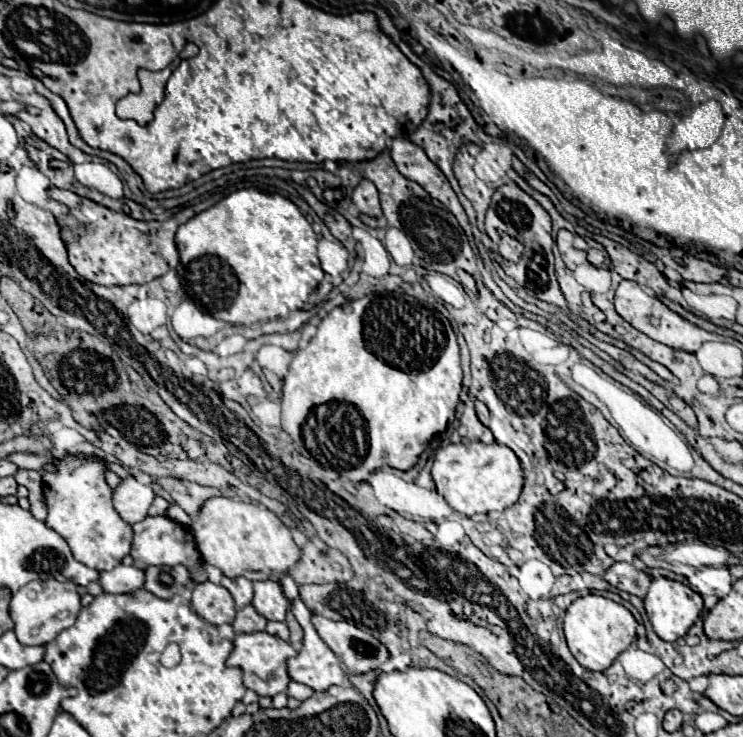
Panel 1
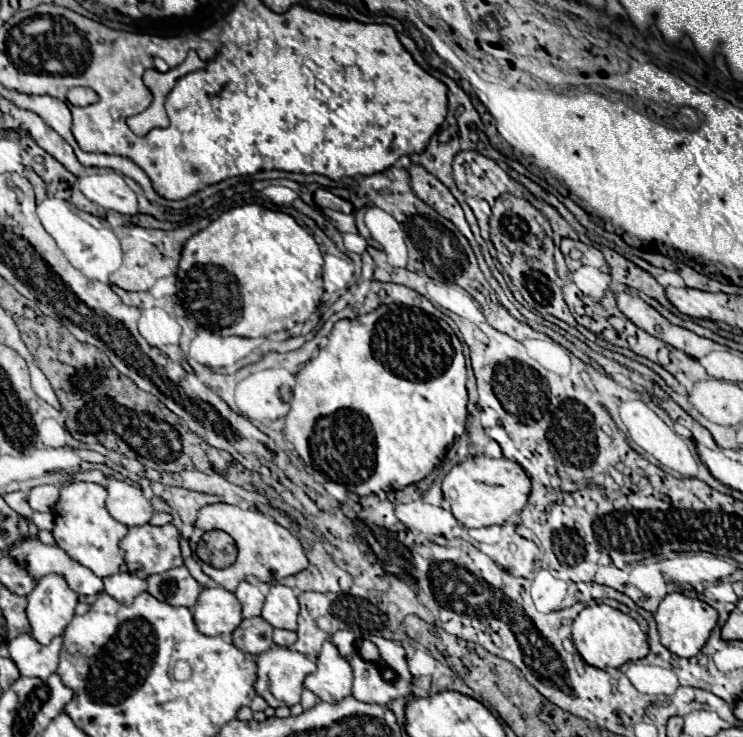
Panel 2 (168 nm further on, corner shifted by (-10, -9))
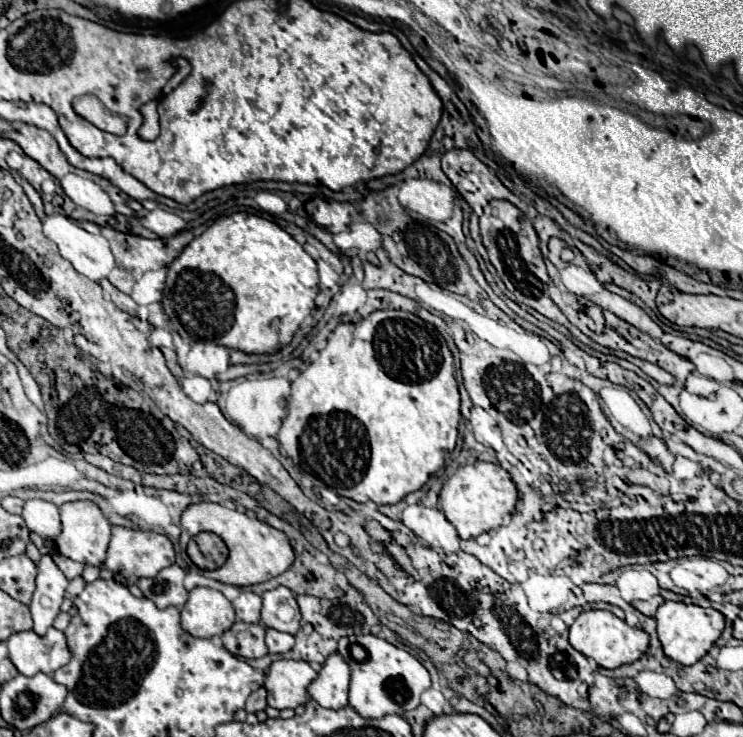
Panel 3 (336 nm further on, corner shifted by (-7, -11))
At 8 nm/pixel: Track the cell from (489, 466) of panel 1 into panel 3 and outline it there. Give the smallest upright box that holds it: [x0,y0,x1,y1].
[439,461,519,539]

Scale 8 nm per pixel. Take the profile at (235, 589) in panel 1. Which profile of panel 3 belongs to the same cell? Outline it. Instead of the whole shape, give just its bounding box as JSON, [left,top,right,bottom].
[233,591,261,623]

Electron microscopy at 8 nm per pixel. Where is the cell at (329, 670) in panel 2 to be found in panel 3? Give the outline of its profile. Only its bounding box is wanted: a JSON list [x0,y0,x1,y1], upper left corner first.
[307,653,349,709]

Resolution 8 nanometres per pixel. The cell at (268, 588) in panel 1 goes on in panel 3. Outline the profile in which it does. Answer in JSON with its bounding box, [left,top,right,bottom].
[261,587,301,635]

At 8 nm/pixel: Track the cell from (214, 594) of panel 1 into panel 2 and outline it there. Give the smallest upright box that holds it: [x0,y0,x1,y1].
[192,587,242,635]

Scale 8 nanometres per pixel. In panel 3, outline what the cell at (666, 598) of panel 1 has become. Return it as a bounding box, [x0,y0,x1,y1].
[655,601,725,665]

